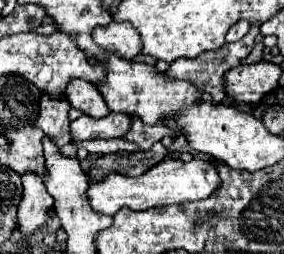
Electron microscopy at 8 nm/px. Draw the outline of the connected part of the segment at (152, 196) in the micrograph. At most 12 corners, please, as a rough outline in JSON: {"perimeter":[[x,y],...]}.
{"perimeter":[[164,159],[140,177],[90,183],[96,213],[200,201],[220,185],[210,161]]}

